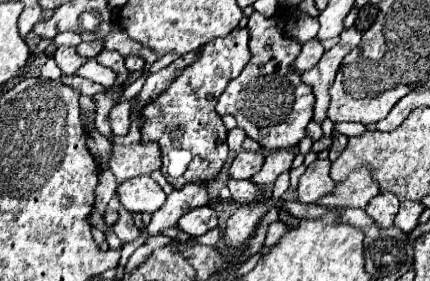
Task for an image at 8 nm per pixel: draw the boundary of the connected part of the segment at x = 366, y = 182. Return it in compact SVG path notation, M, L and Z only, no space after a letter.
M360 168L352 172L344 182L336 184L334 192L322 198L322 204L326 206L352 206L352 208L366 208L370 198L379 194L378 184L372 180L368 168Z

